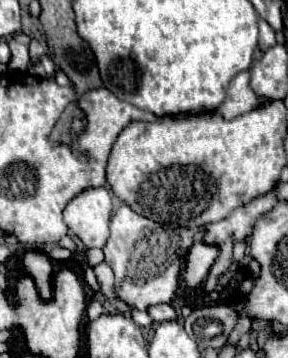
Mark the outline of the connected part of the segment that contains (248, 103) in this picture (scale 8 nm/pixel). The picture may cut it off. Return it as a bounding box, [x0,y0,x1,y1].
[214,71,258,119]

